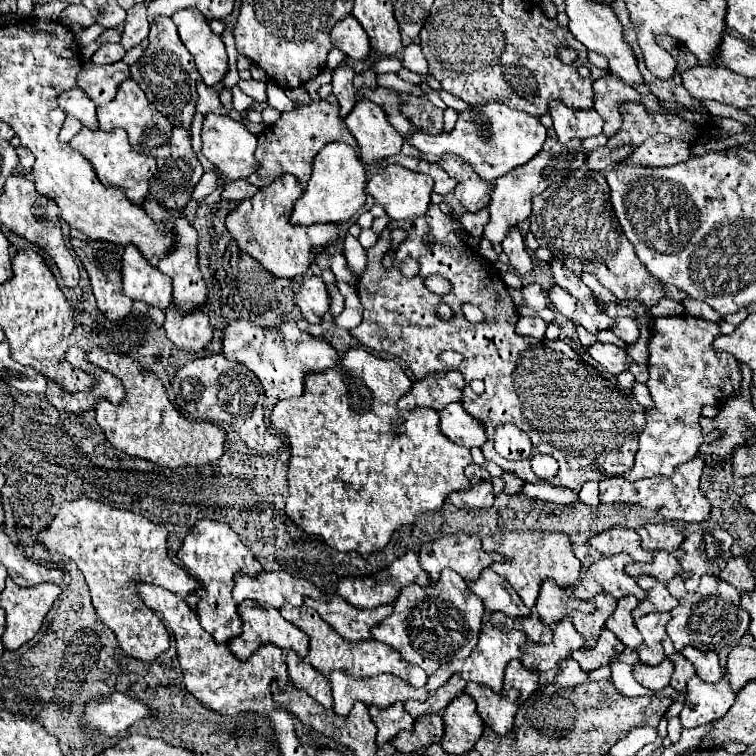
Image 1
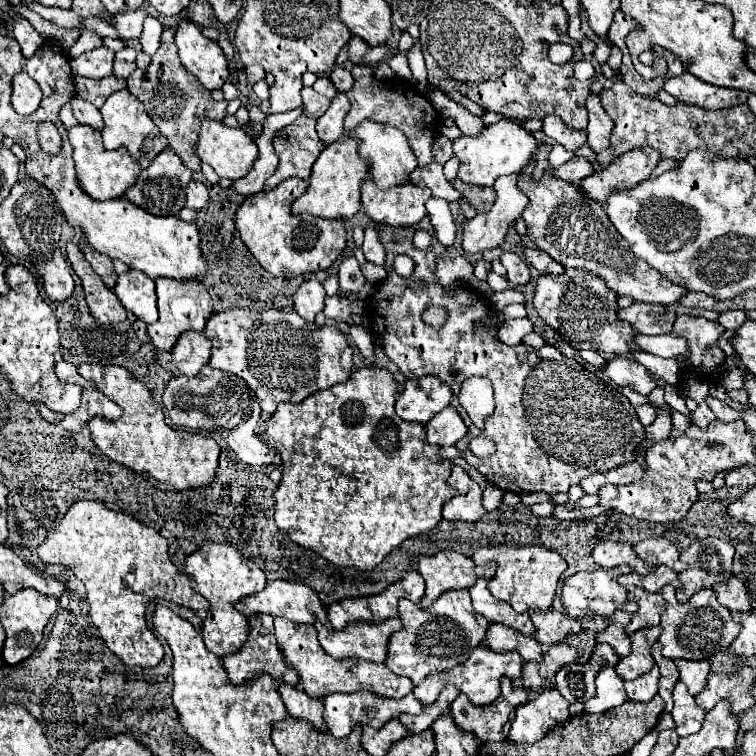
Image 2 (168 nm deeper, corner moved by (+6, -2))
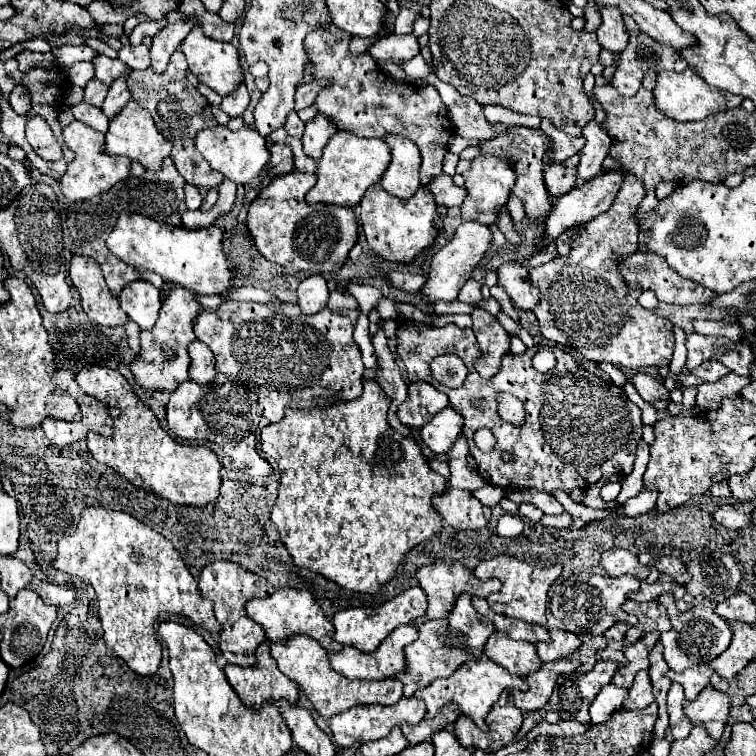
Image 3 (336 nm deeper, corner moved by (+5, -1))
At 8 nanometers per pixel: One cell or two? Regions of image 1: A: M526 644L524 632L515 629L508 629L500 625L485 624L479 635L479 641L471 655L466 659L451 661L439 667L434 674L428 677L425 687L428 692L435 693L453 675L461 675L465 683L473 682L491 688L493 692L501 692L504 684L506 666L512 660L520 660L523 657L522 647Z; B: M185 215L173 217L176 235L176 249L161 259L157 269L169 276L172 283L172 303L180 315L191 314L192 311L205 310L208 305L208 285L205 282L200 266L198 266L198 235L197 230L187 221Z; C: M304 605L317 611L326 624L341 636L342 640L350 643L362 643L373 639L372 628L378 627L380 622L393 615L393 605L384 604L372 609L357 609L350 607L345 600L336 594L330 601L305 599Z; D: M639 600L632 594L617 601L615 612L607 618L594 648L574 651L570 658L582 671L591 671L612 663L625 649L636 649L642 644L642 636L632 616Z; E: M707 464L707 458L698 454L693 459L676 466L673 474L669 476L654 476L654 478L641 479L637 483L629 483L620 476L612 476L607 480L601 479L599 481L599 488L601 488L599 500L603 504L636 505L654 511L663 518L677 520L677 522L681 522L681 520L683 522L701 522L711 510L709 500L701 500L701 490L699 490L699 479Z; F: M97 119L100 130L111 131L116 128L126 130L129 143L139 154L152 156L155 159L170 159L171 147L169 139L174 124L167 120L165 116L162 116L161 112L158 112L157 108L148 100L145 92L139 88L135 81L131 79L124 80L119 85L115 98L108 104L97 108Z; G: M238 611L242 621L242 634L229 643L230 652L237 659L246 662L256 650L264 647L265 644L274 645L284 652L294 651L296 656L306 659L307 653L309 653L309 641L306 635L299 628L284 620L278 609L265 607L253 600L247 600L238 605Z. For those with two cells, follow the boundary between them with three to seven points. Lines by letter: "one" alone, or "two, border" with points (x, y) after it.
A: one
B: one
C: one
D: two, border (604, 628), (606, 627), (626, 648)
E: one
F: one
G: one

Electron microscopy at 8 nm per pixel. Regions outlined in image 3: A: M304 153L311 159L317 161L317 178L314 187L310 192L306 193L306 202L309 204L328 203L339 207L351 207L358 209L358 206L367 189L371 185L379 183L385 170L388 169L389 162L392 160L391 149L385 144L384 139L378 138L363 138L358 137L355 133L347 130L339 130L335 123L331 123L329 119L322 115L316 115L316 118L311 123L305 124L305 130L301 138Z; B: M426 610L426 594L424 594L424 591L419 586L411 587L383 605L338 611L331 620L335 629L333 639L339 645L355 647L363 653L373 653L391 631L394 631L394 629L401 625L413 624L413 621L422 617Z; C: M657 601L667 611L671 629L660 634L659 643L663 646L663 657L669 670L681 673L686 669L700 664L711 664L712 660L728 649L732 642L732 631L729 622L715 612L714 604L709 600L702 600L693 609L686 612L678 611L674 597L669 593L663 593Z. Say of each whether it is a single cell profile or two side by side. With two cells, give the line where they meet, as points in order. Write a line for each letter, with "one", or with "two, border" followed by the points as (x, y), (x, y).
A: two, border (339, 130), (327, 141), (317, 162)
B: one
C: one

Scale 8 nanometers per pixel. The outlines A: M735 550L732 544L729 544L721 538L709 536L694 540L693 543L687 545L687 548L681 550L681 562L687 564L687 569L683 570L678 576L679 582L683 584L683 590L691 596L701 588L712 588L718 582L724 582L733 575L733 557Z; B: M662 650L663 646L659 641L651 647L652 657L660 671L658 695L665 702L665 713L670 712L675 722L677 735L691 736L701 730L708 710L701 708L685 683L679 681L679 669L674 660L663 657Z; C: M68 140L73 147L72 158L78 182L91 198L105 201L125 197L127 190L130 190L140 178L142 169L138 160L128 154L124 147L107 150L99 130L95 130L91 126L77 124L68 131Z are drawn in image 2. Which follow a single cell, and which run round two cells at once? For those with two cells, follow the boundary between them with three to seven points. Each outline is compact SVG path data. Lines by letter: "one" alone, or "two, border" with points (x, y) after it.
A: one
B: two, border (678, 680), (672, 689), (673, 707), (670, 713)
C: one

